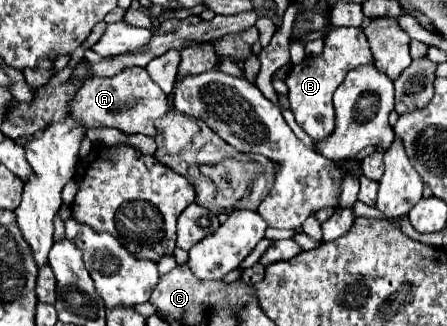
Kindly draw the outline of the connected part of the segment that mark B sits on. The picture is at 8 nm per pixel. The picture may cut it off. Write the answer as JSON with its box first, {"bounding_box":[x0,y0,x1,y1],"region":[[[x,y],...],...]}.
{"bounding_box":[286,27,372,143],"region":[[[336,27],[324,35],[324,51],[316,57],[306,57],[302,63],[294,65],[286,75],[290,111],[296,123],[308,133],[316,143],[328,139],[334,133],[334,105],[332,93],[344,81],[346,73],[358,65],[370,63],[372,53],[362,29],[358,27]]]}

